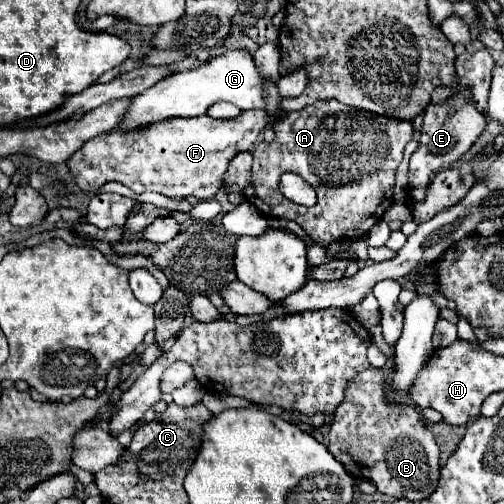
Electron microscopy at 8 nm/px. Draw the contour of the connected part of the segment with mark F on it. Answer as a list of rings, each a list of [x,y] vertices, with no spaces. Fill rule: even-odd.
[[[263,43],[253,59],[259,75],[263,77],[263,109],[241,111],[241,115],[235,119],[211,119],[209,115],[201,115],[195,119],[167,119],[163,123],[155,123],[131,133],[113,129],[111,133],[97,135],[97,139],[89,139],[67,161],[75,183],[83,191],[95,191],[109,181],[117,181],[127,185],[135,193],[157,191],[167,197],[211,199],[221,189],[221,179],[227,171],[229,161],[241,149],[253,149],[261,129],[271,119],[285,115],[281,107],[281,93],[277,89],[279,47],[275,43]]]

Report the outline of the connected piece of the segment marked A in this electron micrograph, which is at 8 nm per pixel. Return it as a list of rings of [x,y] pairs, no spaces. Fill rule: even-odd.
[[[333,99],[333,101],[319,101],[307,105],[301,111],[291,111],[289,115],[273,123],[273,131],[275,131],[275,139],[271,143],[261,141],[253,149],[253,171],[251,171],[249,187],[243,191],[245,199],[253,203],[265,217],[297,221],[317,243],[329,245],[333,241],[363,239],[367,231],[377,221],[381,221],[383,213],[393,203],[395,169],[403,159],[405,145],[413,139],[411,121],[375,115],[371,111],[347,107]],[[285,171],[301,175],[317,191],[317,203],[313,207],[289,203],[289,199],[281,195],[279,177]]]

